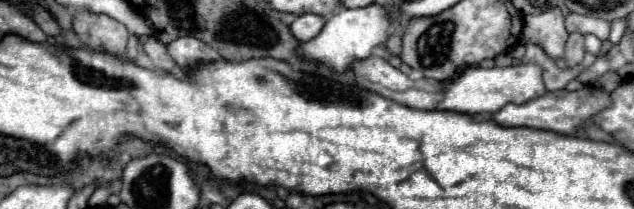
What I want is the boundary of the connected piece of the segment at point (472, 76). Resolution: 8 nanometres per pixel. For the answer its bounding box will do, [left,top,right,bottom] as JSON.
[438,63,544,115]

